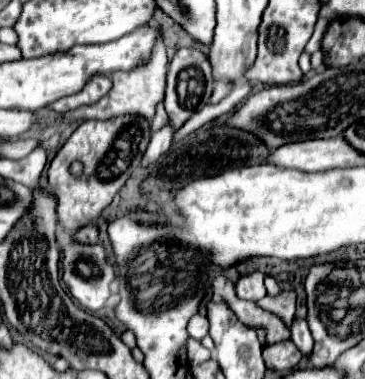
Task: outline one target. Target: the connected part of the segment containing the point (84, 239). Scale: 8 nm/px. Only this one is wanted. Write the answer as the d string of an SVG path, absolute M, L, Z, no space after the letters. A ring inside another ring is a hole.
M90 223L86 227L78 229L78 241L80 243L98 243L98 225Z

